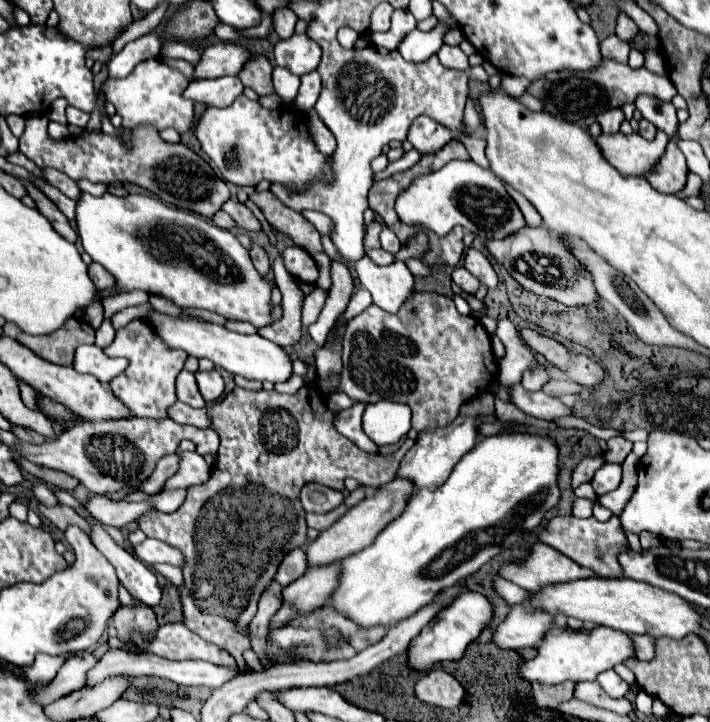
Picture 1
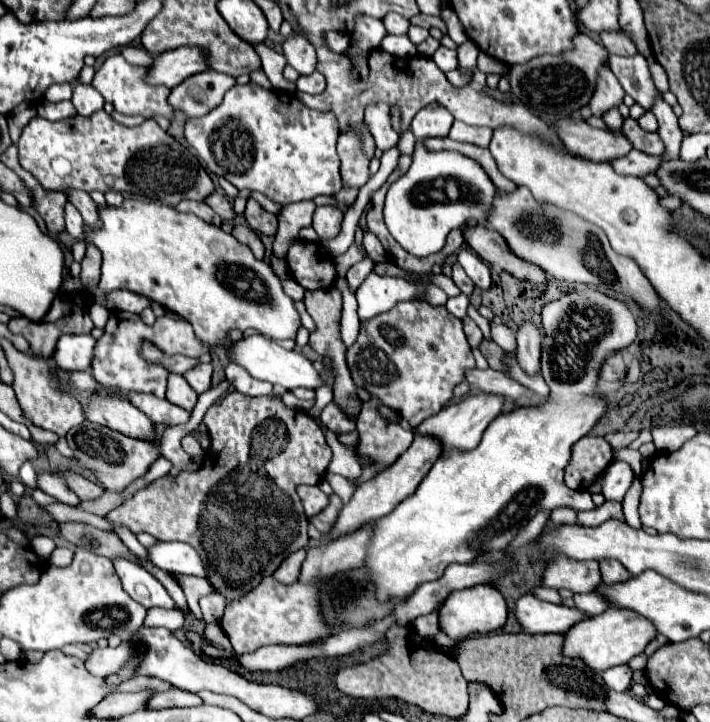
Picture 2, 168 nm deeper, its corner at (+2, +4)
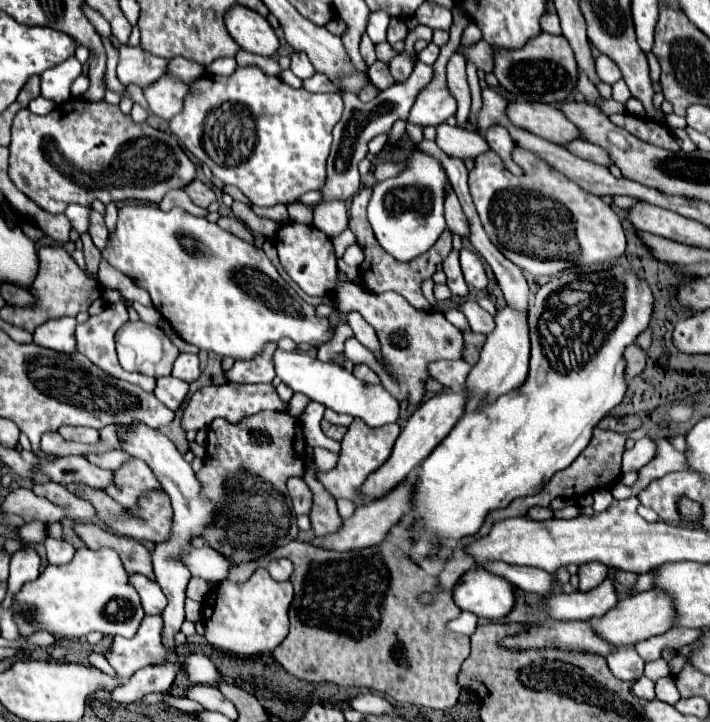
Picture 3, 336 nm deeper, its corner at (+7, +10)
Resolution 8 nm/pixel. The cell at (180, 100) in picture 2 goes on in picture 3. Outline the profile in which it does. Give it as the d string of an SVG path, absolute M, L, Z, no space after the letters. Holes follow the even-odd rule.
M165 74L163 78L147 86L143 92L149 102L151 114L163 120L171 120L173 116L177 116L177 112L183 110L185 104L183 100L191 94L191 82L177 82L177 78ZM149 88L151 88L151 100L149 100Z

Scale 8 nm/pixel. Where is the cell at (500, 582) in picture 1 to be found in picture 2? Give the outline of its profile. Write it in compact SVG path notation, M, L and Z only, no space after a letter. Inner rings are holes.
M540 586L540 588L534 590L534 596L540 598L540 600L546 600L546 602L552 602L552 604L562 604L562 596L560 596L558 590L554 590L554 588L544 588L544 586Z

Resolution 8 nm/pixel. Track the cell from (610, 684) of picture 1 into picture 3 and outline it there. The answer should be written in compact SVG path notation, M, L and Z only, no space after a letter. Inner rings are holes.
M617 648L607 656L607 666L615 678L633 680L643 674L645 662L639 658L635 648Z

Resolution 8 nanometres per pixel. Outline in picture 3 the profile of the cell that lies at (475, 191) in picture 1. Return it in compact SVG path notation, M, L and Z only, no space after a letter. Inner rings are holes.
M415 146L407 156L405 170L373 188L373 198L367 212L379 244L401 262L409 262L427 252L447 226L443 216L447 188L449 178L441 162Z

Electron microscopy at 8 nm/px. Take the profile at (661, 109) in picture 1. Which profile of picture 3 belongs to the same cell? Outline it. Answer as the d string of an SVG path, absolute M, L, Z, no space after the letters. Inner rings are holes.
M605 54L597 56L597 72L599 72L599 78L607 84L615 84L621 80L619 66L613 60L609 60L609 56L605 56Z

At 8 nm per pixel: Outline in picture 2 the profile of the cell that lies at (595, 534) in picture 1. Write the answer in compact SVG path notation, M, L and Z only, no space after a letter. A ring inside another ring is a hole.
M600 560L599 567L602 576L602 582L612 586L612 584L618 584L618 582L624 582L630 578L630 573L616 560Z

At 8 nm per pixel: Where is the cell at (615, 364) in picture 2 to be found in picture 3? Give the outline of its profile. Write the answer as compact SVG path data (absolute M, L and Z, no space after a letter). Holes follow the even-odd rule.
M631 344L631 346L627 346L625 348L625 354L623 354L623 358L625 358L625 362L627 362L627 370L625 370L625 376L627 376L627 380L631 380L633 376L637 376L637 374L641 374L643 372L643 368L645 368L645 350L641 350L639 346L635 346L635 344Z

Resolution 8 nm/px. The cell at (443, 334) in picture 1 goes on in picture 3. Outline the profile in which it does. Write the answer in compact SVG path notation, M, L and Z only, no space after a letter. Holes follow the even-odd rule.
M339 272L337 280L337 308L344 315L361 312L365 322L373 326L381 342L381 366L395 382L407 388L405 398L411 406L419 406L423 400L425 380L429 380L429 362L459 360L463 354L463 334L443 316L443 312L417 310L397 292L369 294L355 286L343 272Z

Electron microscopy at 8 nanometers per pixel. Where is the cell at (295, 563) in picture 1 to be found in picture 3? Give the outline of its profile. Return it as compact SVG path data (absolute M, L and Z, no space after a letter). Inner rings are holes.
M275 558L275 560L269 562L267 570L269 570L269 574L275 580L283 582L283 580L291 578L291 574L293 574L293 562L289 562L289 558Z

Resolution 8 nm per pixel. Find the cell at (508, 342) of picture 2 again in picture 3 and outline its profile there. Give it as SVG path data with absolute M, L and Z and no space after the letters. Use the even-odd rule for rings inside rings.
M465 302L463 304L463 314L469 320L469 326L473 332L481 332L481 334L489 334L495 328L493 316L489 312L485 312L481 306L477 306L477 302Z

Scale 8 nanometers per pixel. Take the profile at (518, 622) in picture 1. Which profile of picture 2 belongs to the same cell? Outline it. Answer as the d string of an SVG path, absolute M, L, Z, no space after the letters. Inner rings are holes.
M528 594L516 602L516 618L526 632L546 634L546 632L568 632L574 624L586 620L588 616L578 608L568 608L564 604L558 606Z

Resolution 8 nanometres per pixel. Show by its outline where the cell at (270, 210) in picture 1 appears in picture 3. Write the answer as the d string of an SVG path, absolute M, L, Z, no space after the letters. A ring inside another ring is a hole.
M233 202L233 214L249 228L249 230L253 230L253 232L257 232L257 234L263 234L263 236L267 236L267 238L273 238L275 234L277 234L277 230L279 230L279 224L275 222L275 220L269 220L269 218L261 218L261 216L257 216L253 210L251 210L251 206L247 206L247 204L243 204L243 202Z

